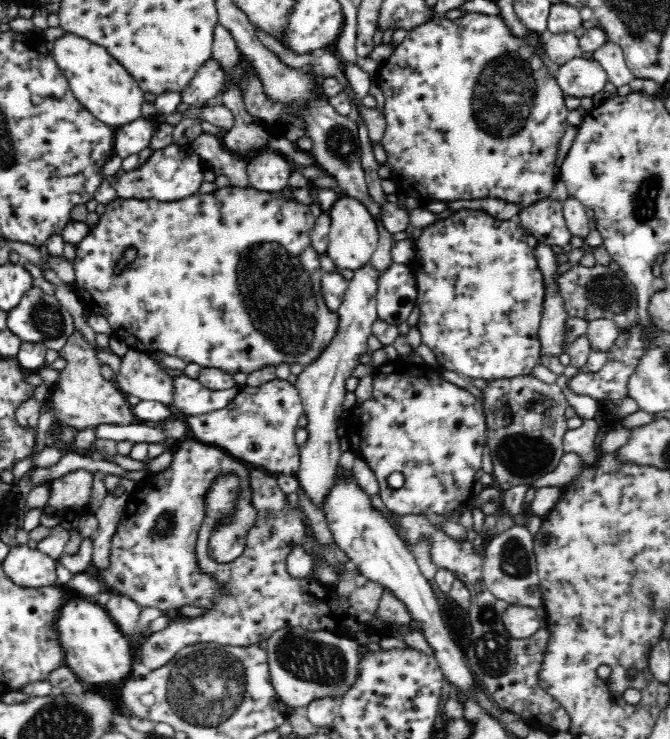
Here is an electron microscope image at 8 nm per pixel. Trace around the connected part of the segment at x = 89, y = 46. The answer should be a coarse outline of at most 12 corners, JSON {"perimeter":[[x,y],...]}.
{"perimeter":[[73,33],[50,46],[75,97],[112,127],[144,92],[106,48]]}

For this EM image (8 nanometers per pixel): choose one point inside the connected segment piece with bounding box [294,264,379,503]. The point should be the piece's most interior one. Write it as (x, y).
(321, 385)

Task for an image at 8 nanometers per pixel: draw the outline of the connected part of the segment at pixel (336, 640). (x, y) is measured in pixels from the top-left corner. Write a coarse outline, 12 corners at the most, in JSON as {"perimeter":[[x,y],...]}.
{"perimeter":[[286,626],[267,641],[288,709],[342,700],[360,676],[354,639]]}

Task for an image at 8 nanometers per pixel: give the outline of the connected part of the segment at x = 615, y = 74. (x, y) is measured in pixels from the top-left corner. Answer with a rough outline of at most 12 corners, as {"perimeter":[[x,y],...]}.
{"perimeter":[[607,40],[593,53],[615,87],[635,77],[619,45]]}

